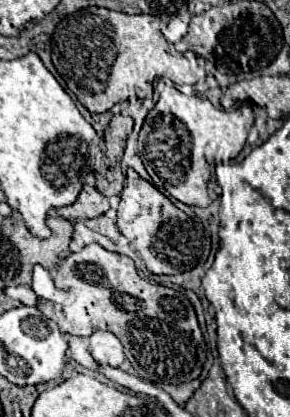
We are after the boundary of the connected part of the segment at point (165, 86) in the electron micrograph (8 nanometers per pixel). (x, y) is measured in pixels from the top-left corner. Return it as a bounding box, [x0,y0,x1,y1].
[148,80,254,189]

